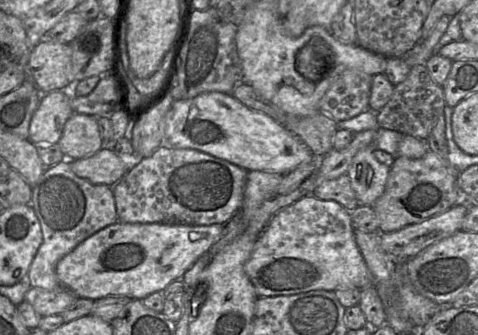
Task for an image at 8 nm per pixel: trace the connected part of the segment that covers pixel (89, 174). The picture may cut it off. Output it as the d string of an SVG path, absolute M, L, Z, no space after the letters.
M103 147L92 156L70 161L70 167L82 179L113 187L134 162L123 160L112 147Z

